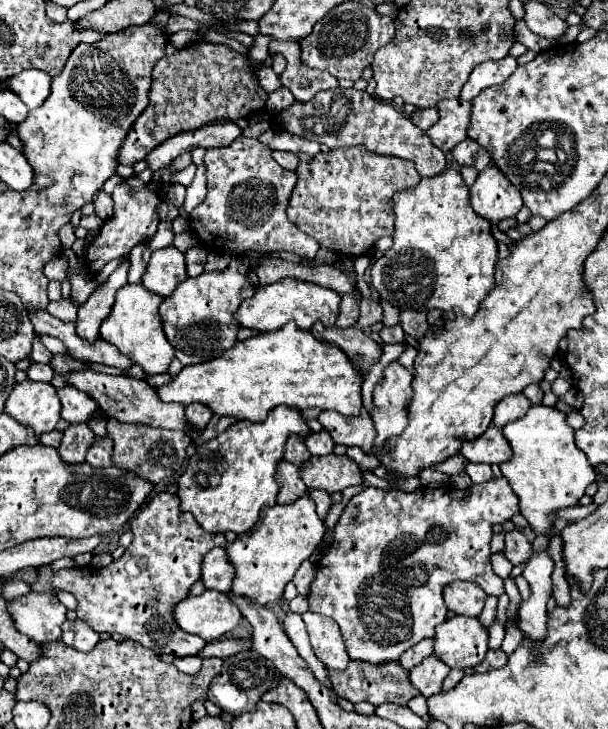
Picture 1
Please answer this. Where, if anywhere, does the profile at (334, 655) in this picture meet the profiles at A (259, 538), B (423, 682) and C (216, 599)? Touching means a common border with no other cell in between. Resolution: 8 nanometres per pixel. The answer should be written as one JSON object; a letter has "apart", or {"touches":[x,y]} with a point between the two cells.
{"A":"apart","B":"apart","C":"apart"}

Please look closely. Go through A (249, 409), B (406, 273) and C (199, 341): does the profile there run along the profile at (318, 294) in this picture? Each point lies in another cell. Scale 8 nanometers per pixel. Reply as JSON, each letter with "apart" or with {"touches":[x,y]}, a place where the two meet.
{"A":{"touches":[285,324]},"B":"apart","C":{"touches":[239,306]}}

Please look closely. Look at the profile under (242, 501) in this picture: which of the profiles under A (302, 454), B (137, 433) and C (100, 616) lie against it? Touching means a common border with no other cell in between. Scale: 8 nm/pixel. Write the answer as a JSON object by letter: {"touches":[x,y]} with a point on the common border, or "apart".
{"A":{"touches":[287,440]},"B":{"touches":[183,468]},"C":{"touches":[193,516]}}

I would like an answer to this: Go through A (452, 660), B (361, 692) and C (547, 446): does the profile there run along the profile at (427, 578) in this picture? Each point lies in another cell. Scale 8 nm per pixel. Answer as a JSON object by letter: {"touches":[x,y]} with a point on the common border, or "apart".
{"A":{"touches":[435,628]},"B":{"touches":[372,663]},"C":{"touches":[513,491]}}

